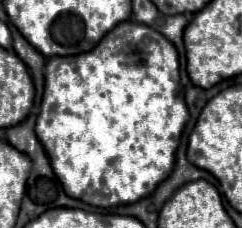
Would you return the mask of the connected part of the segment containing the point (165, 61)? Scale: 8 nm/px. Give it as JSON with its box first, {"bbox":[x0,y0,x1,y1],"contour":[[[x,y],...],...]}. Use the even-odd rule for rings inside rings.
{"bbox":[35,20,189,208],"contour":[[[125,20],[123,24],[117,24],[91,52],[47,60],[45,92],[35,134],[67,196],[91,206],[111,208],[133,204],[149,196],[157,184],[171,174],[175,150],[187,120],[189,110],[179,86],[179,60],[175,46],[151,26]]]}

